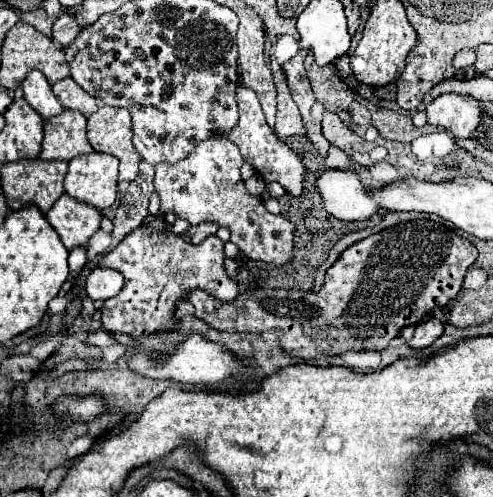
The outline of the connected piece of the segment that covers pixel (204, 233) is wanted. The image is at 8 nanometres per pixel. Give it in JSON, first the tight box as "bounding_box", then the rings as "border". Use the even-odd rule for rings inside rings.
{"bounding_box":[187,221,219,245],"border":[[[205,221],[205,223],[199,223],[199,225],[191,227],[189,233],[187,233],[187,237],[189,237],[189,241],[191,241],[193,245],[199,245],[199,243],[203,243],[203,239],[207,239],[209,235],[215,235],[217,229],[219,229],[219,225],[211,223],[211,221]]]}

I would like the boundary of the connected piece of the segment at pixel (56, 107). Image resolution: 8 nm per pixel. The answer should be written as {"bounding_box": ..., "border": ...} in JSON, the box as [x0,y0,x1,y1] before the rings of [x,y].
{"bounding_box":[23,71,63,117],"border":[[[31,71],[27,75],[27,79],[23,81],[23,91],[25,91],[25,99],[29,101],[29,105],[43,117],[55,117],[63,111],[59,99],[53,95],[51,85],[47,83],[47,79],[43,77],[41,71]]]}

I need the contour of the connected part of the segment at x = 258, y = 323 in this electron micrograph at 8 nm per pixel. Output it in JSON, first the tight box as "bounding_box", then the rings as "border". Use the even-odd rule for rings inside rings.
{"bounding_box":[189,219,477,359],"border":[[[422,219],[399,223],[391,229],[383,229],[343,251],[343,255],[327,269],[325,285],[319,293],[307,291],[287,291],[287,289],[253,289],[245,291],[231,303],[223,303],[201,289],[189,295],[189,301],[195,305],[195,317],[203,319],[219,331],[275,331],[281,347],[299,359],[319,359],[321,355],[343,355],[345,351],[383,351],[401,329],[419,323],[433,307],[445,307],[457,297],[463,285],[465,271],[475,263],[477,249],[471,241],[459,237],[449,227]]]}

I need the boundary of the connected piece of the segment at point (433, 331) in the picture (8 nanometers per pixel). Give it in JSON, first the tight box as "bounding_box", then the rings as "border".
{"bounding_box":[407,317,445,349],"border":[[[429,317],[425,321],[421,321],[417,327],[415,327],[415,333],[413,337],[407,341],[407,345],[411,349],[425,349],[429,345],[433,345],[441,335],[443,335],[443,329],[445,325],[439,323],[435,317]]]}

